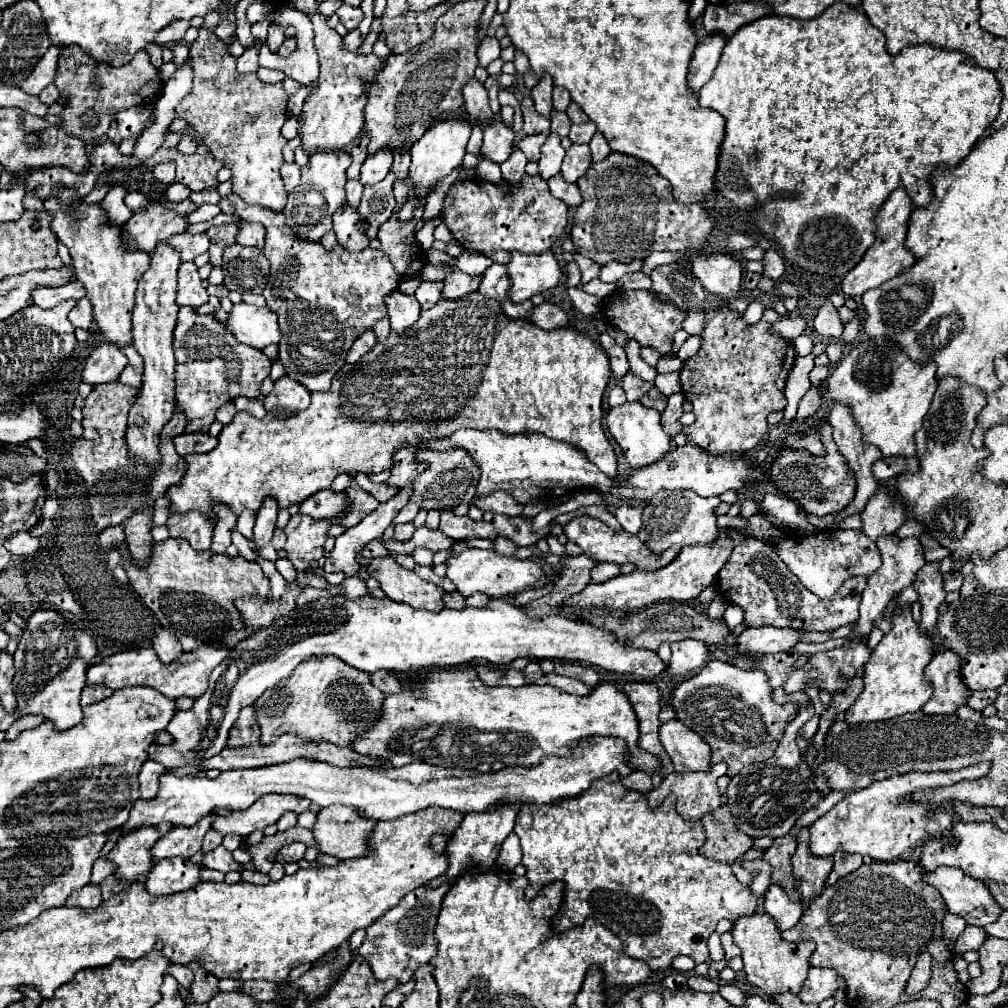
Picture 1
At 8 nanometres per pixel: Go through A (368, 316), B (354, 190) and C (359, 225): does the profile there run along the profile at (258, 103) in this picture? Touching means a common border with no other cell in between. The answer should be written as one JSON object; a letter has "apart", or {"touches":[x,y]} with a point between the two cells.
{"A":{"touches":[255,203]},"B":"apart","C":"apart"}

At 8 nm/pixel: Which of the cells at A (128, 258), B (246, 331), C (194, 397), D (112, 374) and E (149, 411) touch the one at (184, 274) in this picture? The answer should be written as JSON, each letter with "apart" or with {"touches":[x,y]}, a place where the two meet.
{"A":"apart","B":"apart","C":{"touches":[187,307]},"D":"apart","E":{"touches":[176,286]}}

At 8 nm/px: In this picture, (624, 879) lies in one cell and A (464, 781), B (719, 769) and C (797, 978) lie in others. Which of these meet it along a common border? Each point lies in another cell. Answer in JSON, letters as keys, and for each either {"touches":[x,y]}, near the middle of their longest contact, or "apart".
{"A":{"touches":[575,795]},"B":{"touches":[675,806]},"C":{"touches":[744,915]}}

